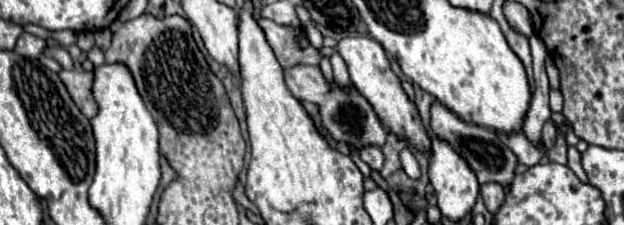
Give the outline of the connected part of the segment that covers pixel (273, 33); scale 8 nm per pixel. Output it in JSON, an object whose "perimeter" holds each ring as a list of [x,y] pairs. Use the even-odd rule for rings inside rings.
{"perimeter":[[[266,21],[266,41],[272,47],[278,63],[282,67],[292,67],[298,63],[306,63],[306,65],[318,65],[320,57],[330,57],[334,49],[324,47],[322,51],[316,51],[314,47],[308,49],[298,49],[296,47],[296,31],[292,27],[282,27],[276,25],[274,21]]]}

